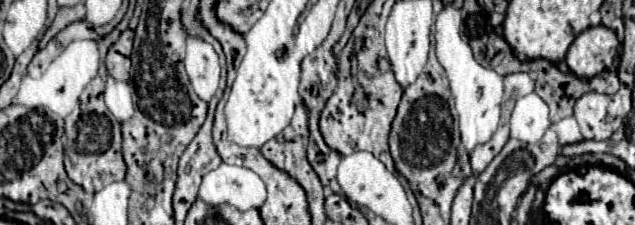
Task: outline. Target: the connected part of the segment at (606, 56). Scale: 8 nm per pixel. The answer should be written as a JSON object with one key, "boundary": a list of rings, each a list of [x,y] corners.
{"boundary":[[[597,25],[583,31],[567,51],[565,63],[581,79],[593,79],[613,65],[619,39],[611,29]]]}

